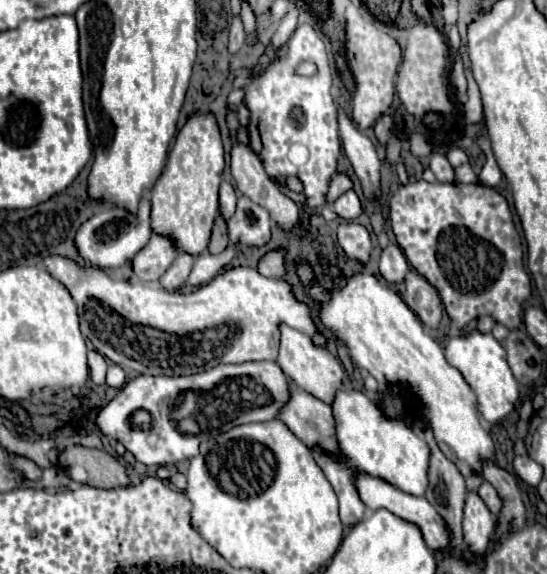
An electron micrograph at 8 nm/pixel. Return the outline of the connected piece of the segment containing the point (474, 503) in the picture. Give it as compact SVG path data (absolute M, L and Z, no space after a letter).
M470 490L466 494L462 530L468 548L474 554L484 554L488 546L488 538L494 532L494 516L488 510L488 506L484 506L484 500L476 490Z

